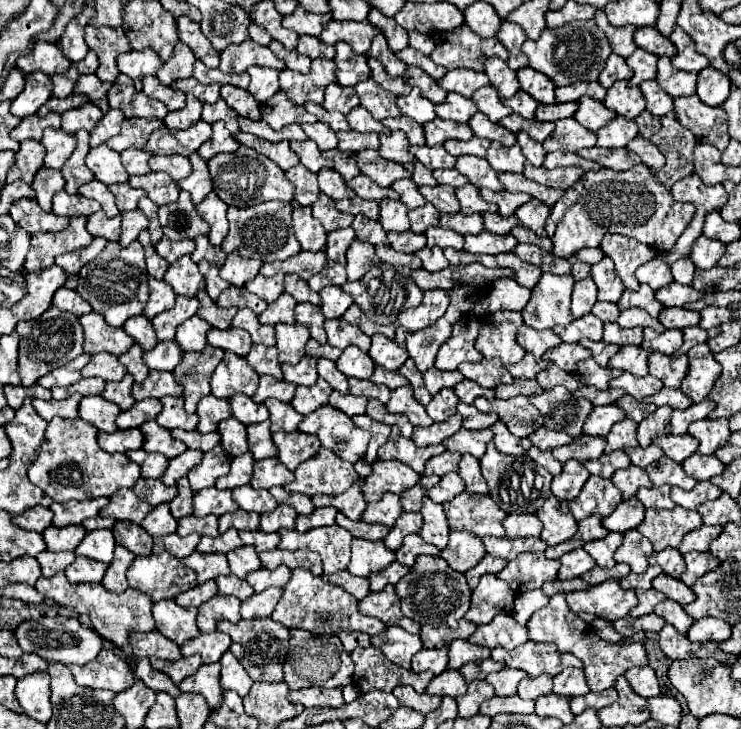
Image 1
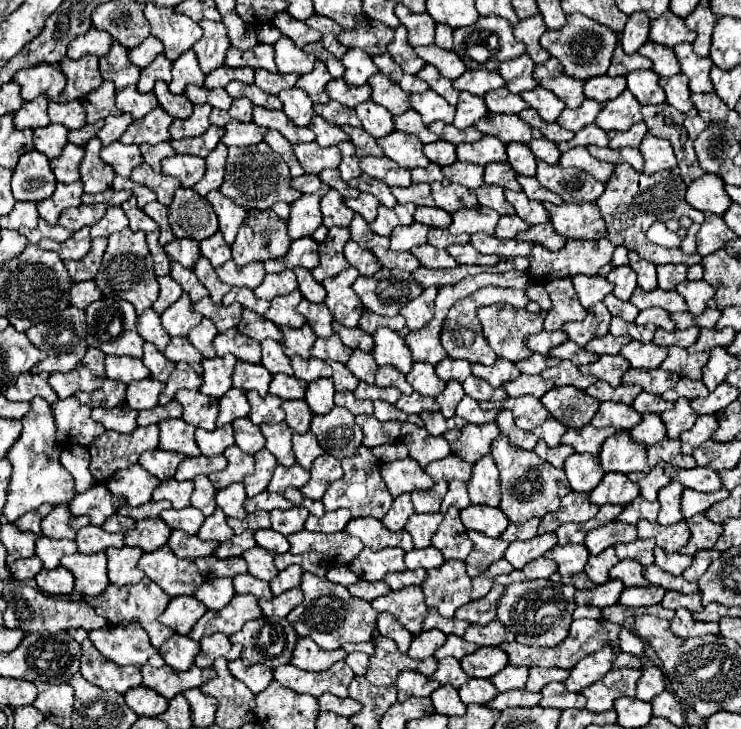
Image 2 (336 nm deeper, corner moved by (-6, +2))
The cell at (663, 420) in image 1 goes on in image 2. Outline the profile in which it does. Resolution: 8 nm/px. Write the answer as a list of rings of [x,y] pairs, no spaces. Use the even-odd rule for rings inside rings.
[[[678,399],[674,403],[674,409],[664,411],[660,417],[662,417],[662,423],[666,425],[666,437],[678,439],[684,431],[692,429],[698,413],[690,407],[688,399]]]

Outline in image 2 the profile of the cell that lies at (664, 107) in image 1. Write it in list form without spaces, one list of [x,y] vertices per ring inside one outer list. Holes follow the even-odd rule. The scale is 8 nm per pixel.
[[[678,73],[676,77],[670,77],[662,83],[662,89],[666,93],[666,103],[678,109],[680,113],[688,113],[694,105],[690,105],[690,89],[688,89],[688,77],[684,73]]]

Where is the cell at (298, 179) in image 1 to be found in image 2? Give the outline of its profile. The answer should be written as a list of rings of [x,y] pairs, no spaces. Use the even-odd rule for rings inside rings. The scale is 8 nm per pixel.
[[[302,175],[298,179],[292,179],[292,187],[298,189],[300,193],[312,193],[318,197],[324,197],[324,193],[328,193],[328,185],[322,183],[318,179],[318,175]]]

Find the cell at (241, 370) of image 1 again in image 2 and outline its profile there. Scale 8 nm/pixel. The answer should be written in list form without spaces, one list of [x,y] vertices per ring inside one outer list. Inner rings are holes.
[[[236,361],[234,375],[232,375],[232,387],[242,389],[242,391],[256,389],[260,395],[266,395],[270,381],[272,381],[272,375],[262,365]]]

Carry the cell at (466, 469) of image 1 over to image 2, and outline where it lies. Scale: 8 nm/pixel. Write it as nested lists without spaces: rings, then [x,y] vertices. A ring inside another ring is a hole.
[[[482,457],[478,463],[474,463],[472,477],[468,481],[468,493],[470,501],[474,505],[500,505],[500,487],[498,487],[498,469],[494,459]]]

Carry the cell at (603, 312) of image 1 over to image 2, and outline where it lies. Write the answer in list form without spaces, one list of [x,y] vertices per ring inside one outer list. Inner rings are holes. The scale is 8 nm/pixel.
[[[606,295],[602,303],[608,307],[608,311],[610,311],[612,315],[616,315],[616,317],[620,317],[620,319],[624,319],[624,321],[634,321],[636,315],[638,315],[638,309],[636,309],[630,301],[620,301],[620,299],[614,297],[614,295]]]

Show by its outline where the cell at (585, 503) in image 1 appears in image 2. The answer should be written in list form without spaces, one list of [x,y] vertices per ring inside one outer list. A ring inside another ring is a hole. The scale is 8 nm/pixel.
[[[606,473],[600,485],[590,493],[590,503],[594,505],[606,505],[606,503],[616,503],[616,505],[628,505],[640,495],[638,485],[632,483],[626,475],[622,473]]]

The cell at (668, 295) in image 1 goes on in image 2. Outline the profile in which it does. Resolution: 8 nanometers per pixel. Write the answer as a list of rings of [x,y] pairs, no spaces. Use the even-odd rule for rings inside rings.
[[[704,279],[700,281],[684,281],[676,287],[676,291],[684,297],[688,305],[688,313],[700,315],[706,309],[706,303],[714,297],[714,287],[708,285]]]

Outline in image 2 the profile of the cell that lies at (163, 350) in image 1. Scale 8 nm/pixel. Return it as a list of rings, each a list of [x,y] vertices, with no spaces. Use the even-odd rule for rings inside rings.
[[[172,337],[170,343],[164,349],[164,357],[178,363],[178,361],[186,361],[194,367],[194,371],[200,375],[202,373],[202,355],[196,347],[192,347],[192,343],[186,337]]]

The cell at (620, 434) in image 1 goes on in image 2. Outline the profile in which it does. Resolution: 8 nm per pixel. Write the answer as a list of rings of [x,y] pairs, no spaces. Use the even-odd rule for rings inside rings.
[[[642,415],[642,421],[636,427],[632,427],[628,433],[630,433],[632,441],[646,445],[646,447],[654,445],[666,437],[660,415]]]

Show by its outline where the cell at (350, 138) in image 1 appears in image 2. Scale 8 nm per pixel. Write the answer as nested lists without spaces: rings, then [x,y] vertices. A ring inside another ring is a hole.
[[[344,125],[342,129],[350,135],[352,143],[356,145],[358,157],[366,157],[366,155],[382,157],[382,155],[384,155],[384,151],[382,151],[382,147],[376,143],[376,139],[374,139],[370,133],[366,133],[362,127],[348,127],[348,125]]]

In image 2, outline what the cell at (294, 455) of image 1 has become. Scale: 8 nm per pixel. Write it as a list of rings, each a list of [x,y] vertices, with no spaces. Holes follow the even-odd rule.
[[[304,433],[292,435],[292,445],[294,445],[294,455],[296,455],[296,463],[300,463],[304,469],[310,469],[312,461],[324,453],[324,449],[318,445],[314,433]]]

